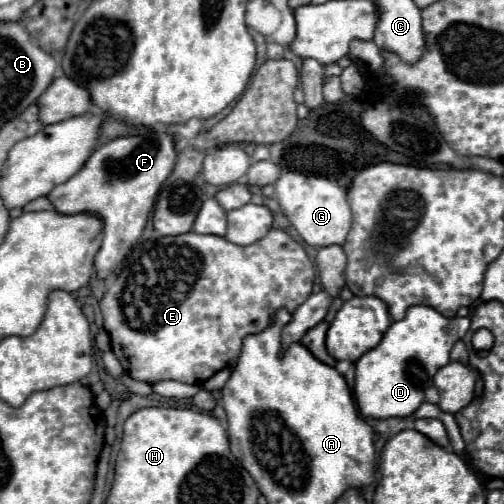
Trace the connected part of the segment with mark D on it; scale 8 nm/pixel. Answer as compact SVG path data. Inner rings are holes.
M411 306L403 320L391 324L391 328L385 332L383 340L379 342L379 346L365 352L355 362L355 388L353 388L353 394L355 394L355 402L362 417L386 419L399 416L399 418L407 418L423 404L425 390L431 388L437 368L449 364L449 352L451 352L451 346L457 340L457 338L453 338L449 334L447 324L449 324L449 320L445 316L441 316L439 312L435 312L433 308Z

